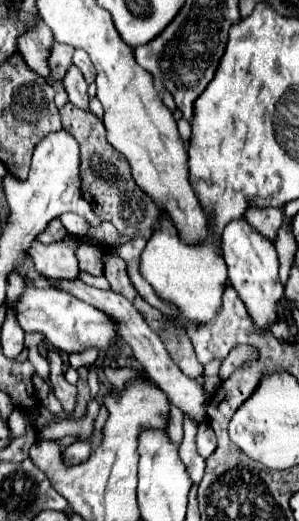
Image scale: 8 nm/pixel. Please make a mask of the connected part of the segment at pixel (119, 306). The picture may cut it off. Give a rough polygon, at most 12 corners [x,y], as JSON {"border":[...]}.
{"border":[[56,278],[52,286],[110,314],[122,340],[172,404],[206,418],[202,378],[168,356],[140,312],[120,294]]}

